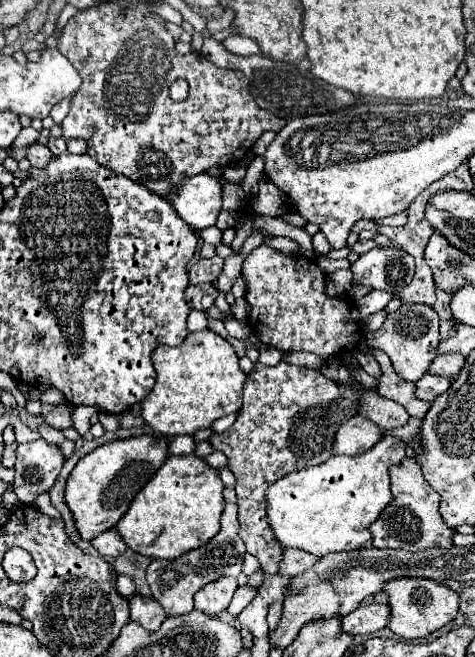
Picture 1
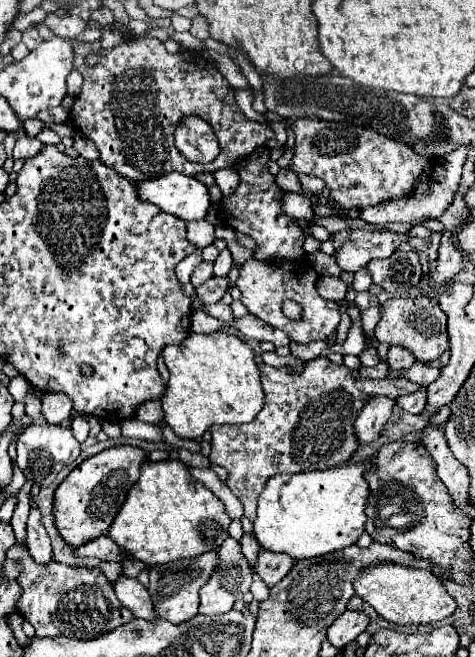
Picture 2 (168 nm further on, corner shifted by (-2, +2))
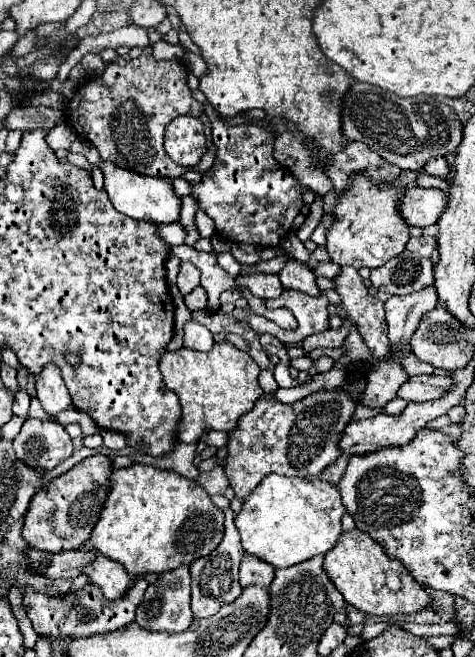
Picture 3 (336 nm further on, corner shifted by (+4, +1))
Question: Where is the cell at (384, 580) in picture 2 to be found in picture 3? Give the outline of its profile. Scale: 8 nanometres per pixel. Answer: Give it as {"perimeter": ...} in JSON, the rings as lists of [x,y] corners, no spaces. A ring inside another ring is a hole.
{"perimeter":[[[352,529],[338,537],[336,547],[324,555],[324,569],[334,581],[336,589],[344,595],[346,603],[368,615],[410,615],[430,603],[424,587],[414,577],[410,577],[410,573],[396,559],[388,559],[384,549],[360,529]]]}

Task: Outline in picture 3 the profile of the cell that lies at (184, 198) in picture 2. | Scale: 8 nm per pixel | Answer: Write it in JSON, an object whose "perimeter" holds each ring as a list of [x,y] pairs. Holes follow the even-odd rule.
{"perimeter":[[[82,137],[72,143],[70,151],[76,151],[76,153],[84,155],[90,165],[98,167],[104,173],[104,191],[110,195],[110,201],[112,201],[112,205],[116,207],[118,213],[128,215],[132,219],[152,221],[152,223],[176,223],[178,221],[180,197],[172,191],[172,185],[168,183],[168,179],[140,175],[140,173],[134,173],[130,169],[118,167],[118,165],[114,165],[110,161],[102,161],[102,157],[94,149],[94,145],[90,145],[90,141],[86,141]]]}

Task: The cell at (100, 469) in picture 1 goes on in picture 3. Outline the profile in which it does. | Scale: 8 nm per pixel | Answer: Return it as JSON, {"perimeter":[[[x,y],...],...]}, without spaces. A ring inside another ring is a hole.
{"perimeter":[[[98,453],[80,461],[70,471],[52,479],[46,487],[42,487],[32,497],[28,513],[24,517],[22,537],[28,543],[28,547],[48,553],[82,547],[88,541],[104,507],[106,495],[110,491],[110,481],[108,481],[110,471],[112,471],[110,457]]]}

